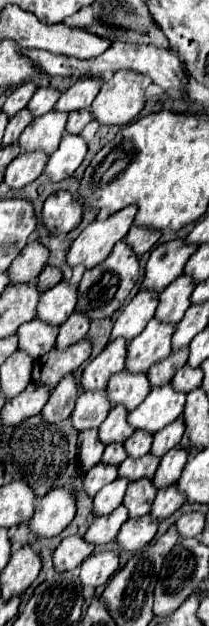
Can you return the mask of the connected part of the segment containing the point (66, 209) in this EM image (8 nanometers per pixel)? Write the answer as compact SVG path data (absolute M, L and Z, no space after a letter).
M58 191L50 195L42 207L42 225L50 235L70 233L78 227L82 219L82 205L74 203L74 197L68 191Z

